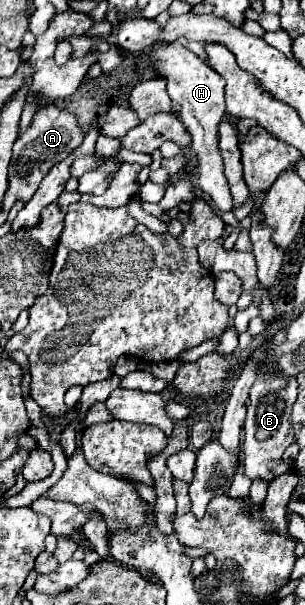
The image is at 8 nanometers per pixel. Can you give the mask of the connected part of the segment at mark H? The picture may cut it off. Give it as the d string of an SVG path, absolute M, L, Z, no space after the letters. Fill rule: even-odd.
M178 41L158 45L152 49L150 59L154 67L158 69L160 77L168 81L168 95L174 101L174 105L180 105L180 119L186 125L186 129L192 133L192 151L196 153L196 183L198 187L212 197L214 207L222 213L232 211L232 195L228 189L228 181L224 175L224 163L222 163L222 153L218 147L218 125L224 117L224 79L218 75L208 61L200 59L192 51L188 51L184 45Z

